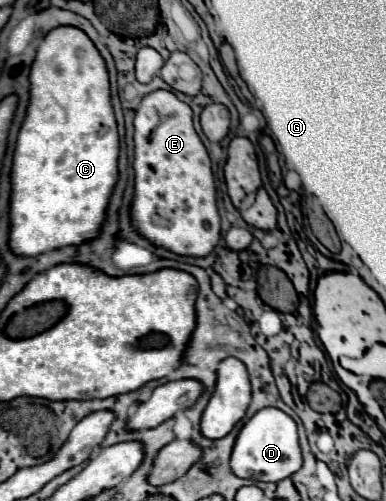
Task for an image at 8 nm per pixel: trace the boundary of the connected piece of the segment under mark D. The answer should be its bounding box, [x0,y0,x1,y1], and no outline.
[230,407,302,481]

